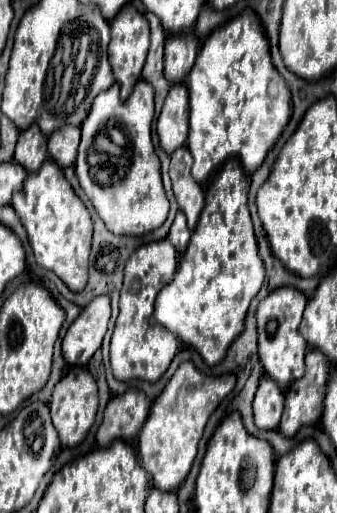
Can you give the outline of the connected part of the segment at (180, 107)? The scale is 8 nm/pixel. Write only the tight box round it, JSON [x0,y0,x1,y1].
[157,85,189,155]

